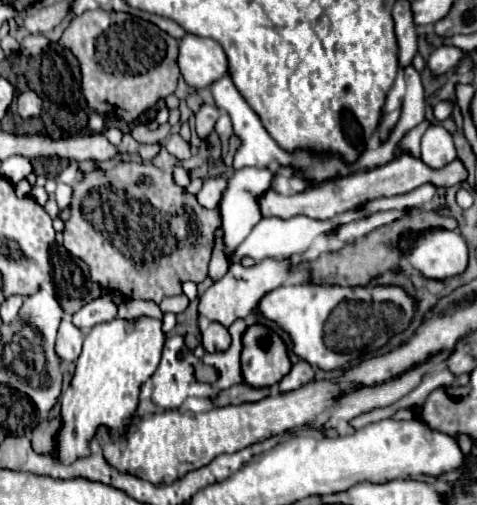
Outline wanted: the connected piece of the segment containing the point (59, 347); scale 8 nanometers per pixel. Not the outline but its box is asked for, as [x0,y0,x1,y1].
[56,317,82,363]

